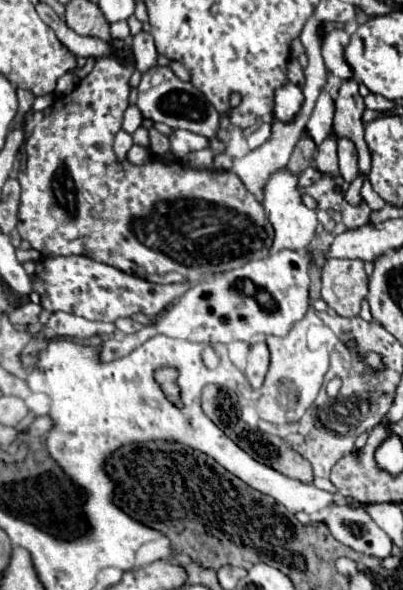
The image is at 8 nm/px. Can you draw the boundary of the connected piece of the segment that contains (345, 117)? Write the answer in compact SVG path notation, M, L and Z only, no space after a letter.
M347 79L339 87L339 97L335 99L335 121L333 121L333 133L337 137L347 137L357 145L359 151L359 171L369 173L371 169L371 155L363 141L363 123L361 115L365 111L363 97L357 91L357 81Z

